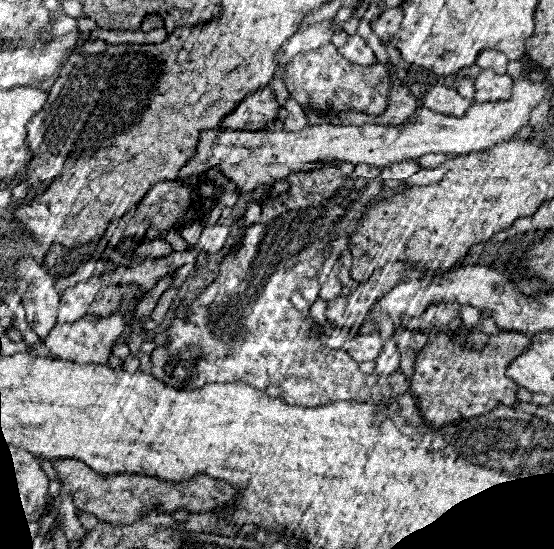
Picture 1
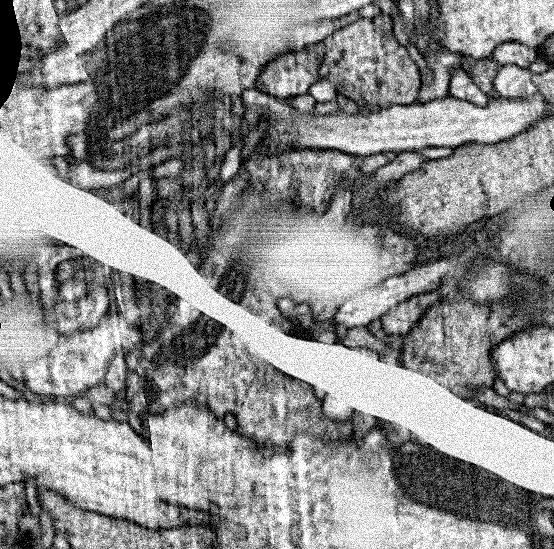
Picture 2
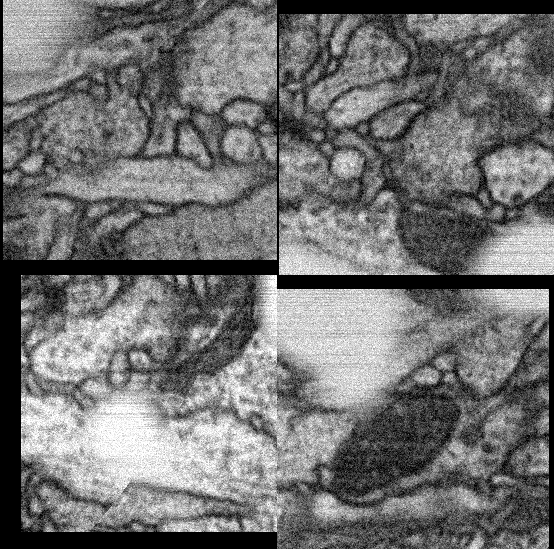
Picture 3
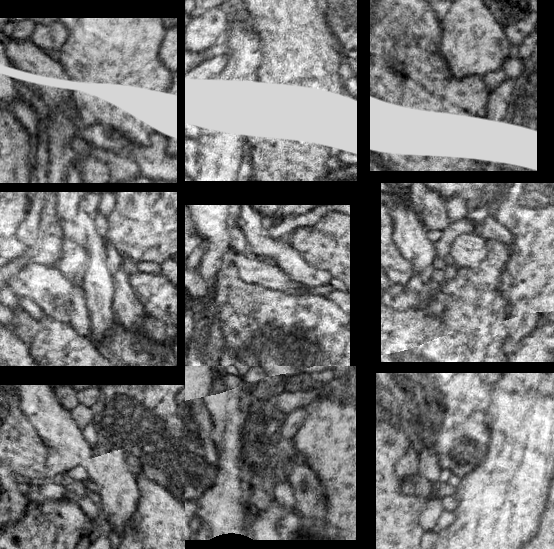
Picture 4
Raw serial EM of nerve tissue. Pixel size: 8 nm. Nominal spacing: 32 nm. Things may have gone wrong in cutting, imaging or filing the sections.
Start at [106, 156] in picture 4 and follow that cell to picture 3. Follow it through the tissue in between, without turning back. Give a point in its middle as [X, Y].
[152, 87]

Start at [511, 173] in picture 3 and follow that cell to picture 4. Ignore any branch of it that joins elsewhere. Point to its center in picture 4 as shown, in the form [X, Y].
[472, 40]

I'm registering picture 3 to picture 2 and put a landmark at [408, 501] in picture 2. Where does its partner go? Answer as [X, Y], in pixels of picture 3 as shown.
[413, 262]

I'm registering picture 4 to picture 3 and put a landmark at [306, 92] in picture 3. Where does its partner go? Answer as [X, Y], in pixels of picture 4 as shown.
[393, 284]

